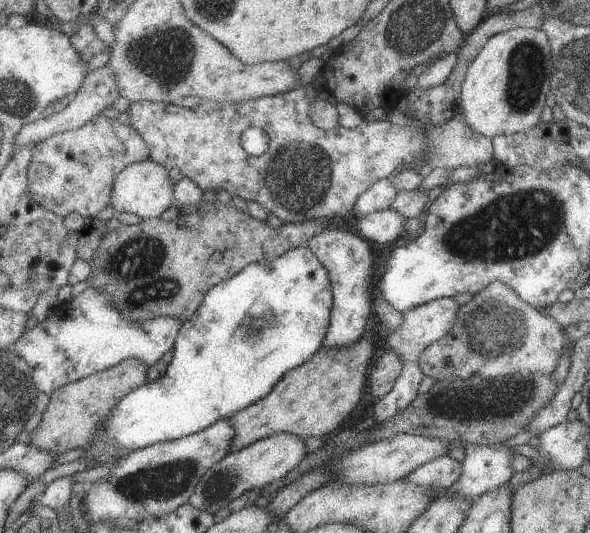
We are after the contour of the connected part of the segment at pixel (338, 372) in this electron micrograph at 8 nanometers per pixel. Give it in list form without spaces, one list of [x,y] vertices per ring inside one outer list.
[[[365,333],[356,343],[346,347],[321,347],[301,366],[288,370],[265,398],[254,402],[246,409],[237,411],[229,419],[234,428],[232,450],[238,451],[259,439],[279,433],[291,433],[302,439],[310,436],[325,439],[331,437],[339,430],[341,422],[359,406],[359,402],[363,400],[368,390],[367,377],[373,352],[375,352],[375,342],[369,333]]]

